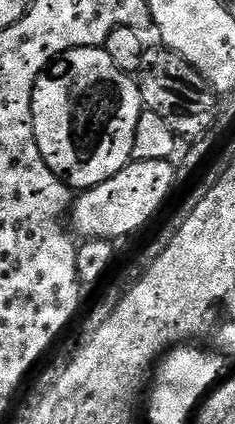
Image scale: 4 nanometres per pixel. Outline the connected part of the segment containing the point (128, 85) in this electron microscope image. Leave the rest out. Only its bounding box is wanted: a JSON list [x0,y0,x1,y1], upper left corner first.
[33,47,143,191]

